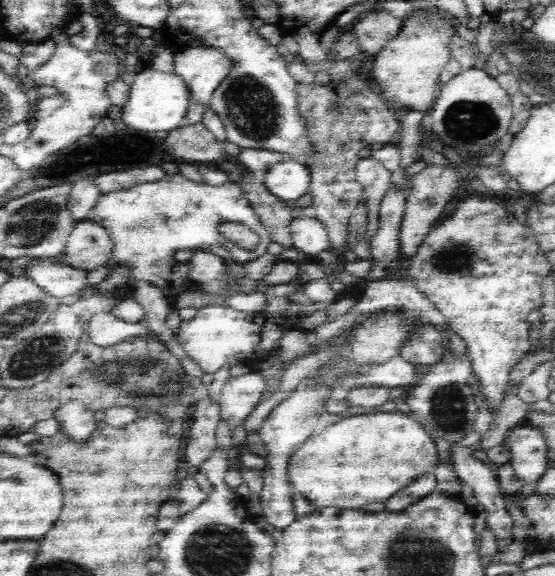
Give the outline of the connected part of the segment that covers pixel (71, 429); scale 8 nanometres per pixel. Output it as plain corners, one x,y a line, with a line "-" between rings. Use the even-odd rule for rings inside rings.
77,400
66,401
60,405
52,415
59,423
59,429
71,443
81,445
85,443
97,429
97,420
83,403

